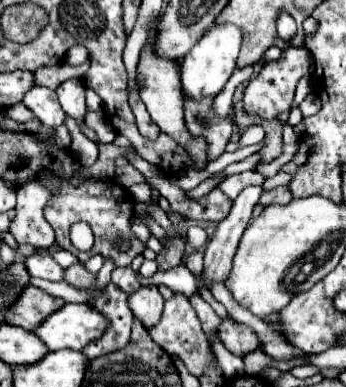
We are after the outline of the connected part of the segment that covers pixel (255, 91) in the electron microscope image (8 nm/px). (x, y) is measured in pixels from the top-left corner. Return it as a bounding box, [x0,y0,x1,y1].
[243,47,315,119]

